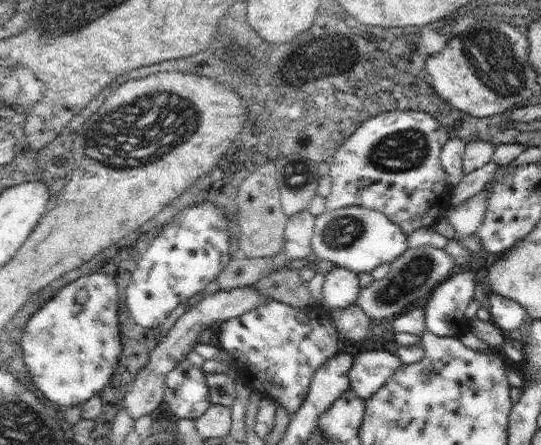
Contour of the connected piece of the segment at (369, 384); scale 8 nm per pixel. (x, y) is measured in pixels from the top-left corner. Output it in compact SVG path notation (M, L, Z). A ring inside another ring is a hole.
M391 348L385 351L368 350L358 353L348 373L350 387L365 401L372 393L383 387L401 364L401 358Z

